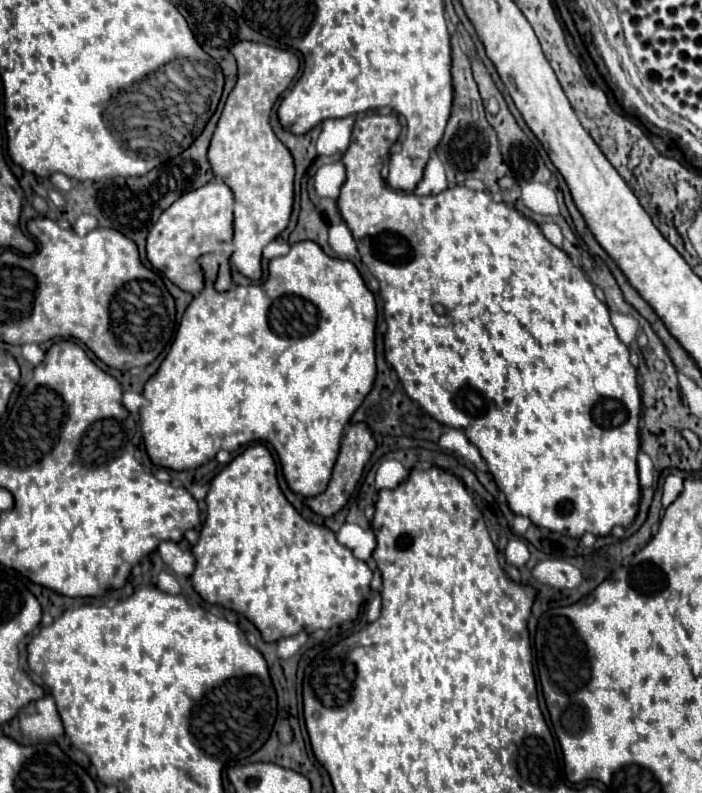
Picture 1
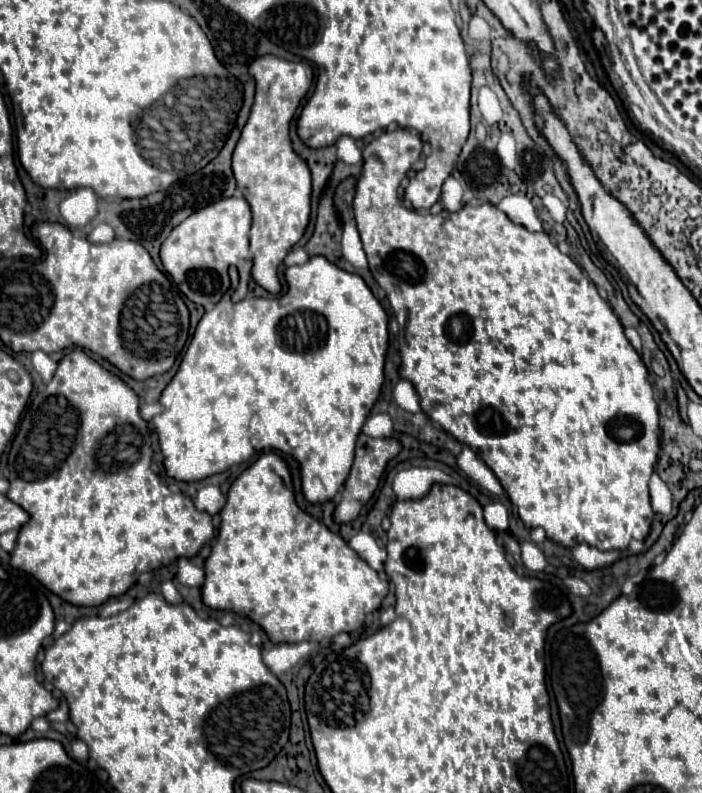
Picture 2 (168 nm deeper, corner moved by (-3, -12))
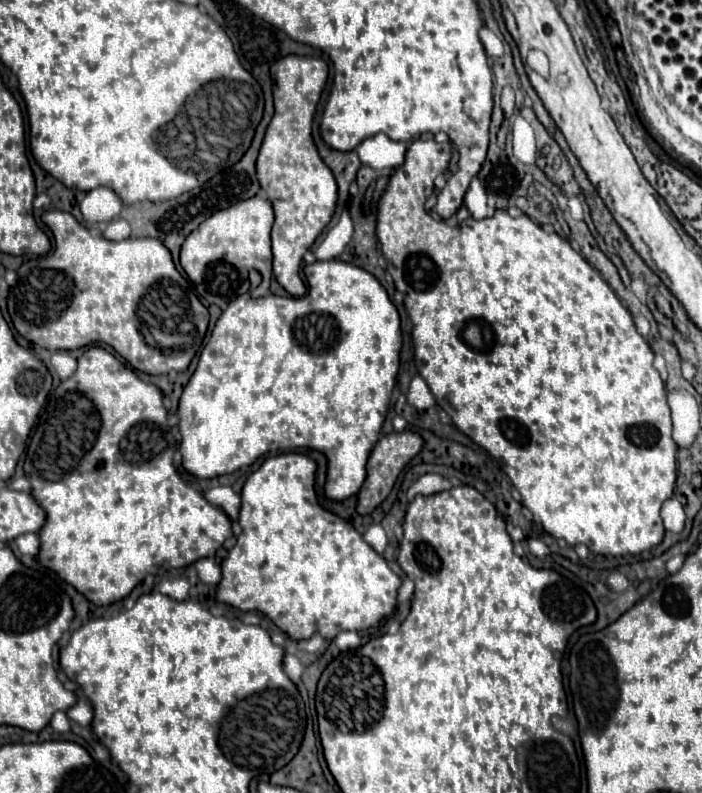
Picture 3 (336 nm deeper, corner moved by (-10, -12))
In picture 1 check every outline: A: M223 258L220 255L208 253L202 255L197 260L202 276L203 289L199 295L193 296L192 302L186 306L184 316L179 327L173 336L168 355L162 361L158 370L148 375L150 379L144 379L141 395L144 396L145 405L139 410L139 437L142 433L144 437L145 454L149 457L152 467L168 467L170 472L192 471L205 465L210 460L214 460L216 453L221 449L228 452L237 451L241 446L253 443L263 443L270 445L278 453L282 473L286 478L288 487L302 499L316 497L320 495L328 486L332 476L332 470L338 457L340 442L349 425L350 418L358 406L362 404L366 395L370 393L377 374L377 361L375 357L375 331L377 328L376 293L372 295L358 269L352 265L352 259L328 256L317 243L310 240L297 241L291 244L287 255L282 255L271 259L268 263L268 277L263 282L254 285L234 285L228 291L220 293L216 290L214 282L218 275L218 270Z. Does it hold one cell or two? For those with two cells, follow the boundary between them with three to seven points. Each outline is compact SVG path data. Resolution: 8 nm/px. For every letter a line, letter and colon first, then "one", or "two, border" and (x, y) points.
A: one

